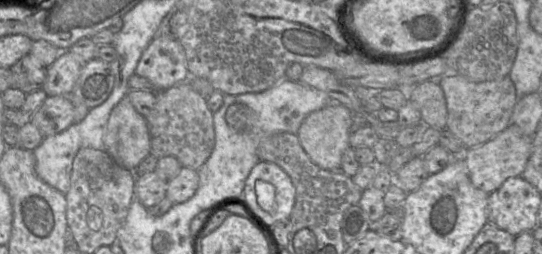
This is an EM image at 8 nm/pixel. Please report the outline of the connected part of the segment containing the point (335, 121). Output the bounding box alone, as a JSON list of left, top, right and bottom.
[298,101,353,171]

